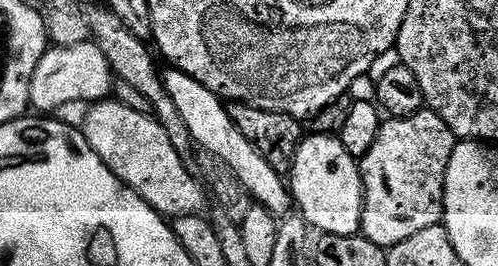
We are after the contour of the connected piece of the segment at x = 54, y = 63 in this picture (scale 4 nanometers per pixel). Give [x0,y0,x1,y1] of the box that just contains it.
[30,40,112,112]

